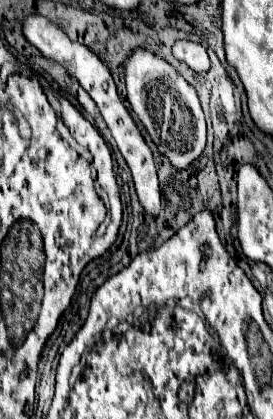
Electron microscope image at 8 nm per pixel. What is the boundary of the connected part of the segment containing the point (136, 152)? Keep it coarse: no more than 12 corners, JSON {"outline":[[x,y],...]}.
{"outline":[[43,16],[25,38],[95,100],[147,214],[161,212],[155,158],[109,68]]}

